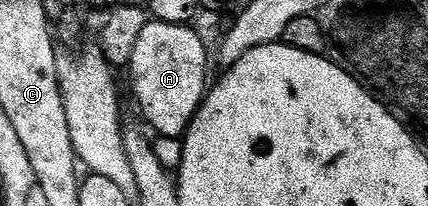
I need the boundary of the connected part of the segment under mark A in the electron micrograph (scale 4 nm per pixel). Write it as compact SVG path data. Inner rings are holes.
M152 19L138 35L138 47L134 47L130 66L132 93L153 131L164 137L183 138L206 96L208 49L192 28L191 24L171 25Z

